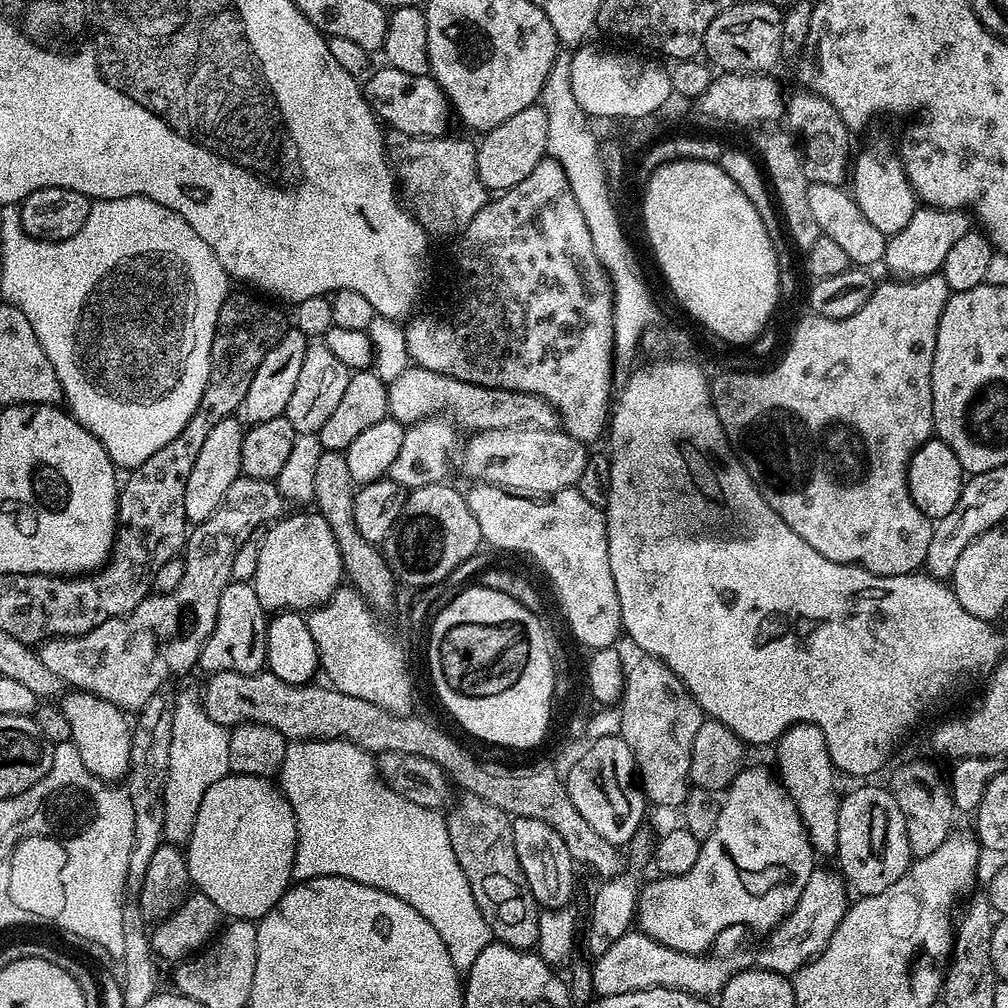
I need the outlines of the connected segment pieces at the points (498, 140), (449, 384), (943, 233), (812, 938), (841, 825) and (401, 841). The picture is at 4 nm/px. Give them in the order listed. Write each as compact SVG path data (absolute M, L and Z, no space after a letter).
M537 102L526 106L514 118L506 118L498 126L479 137L476 149L476 173L489 193L499 194L508 188L518 186L527 178L541 160L548 156L548 109Z
M415 366L402 370L402 374L398 374L398 378L388 384L388 414L399 424L416 424L428 416L447 413L447 408L453 408L457 416L455 419L461 425L464 423L472 428L471 430L492 428L492 388L481 384L467 384L453 376Z
M917 207L916 213L893 236L888 237L884 251L883 267L888 267L893 277L917 280L919 276L934 276L943 269L946 253L962 234L970 230L967 211L954 208Z
M812 871L806 882L806 890L802 890L802 898L798 898L792 913L763 937L764 945L757 956L752 952L695 956L674 950L639 930L627 932L622 938L618 938L618 942L614 942L614 946L610 946L610 950L606 950L606 954L597 957L592 964L595 995L613 996L647 988L669 988L688 992L691 996L716 998L734 973L752 965L791 977L805 968L824 949L826 942L830 942L834 930L838 930L838 924L842 922L840 904L850 904L850 892L845 881L833 872Z
M887 787L856 788L841 799L834 860L840 863L839 871L853 893L873 896L882 894L882 890L890 890L898 878L907 874L913 859L902 810Z
M298 740L289 743L288 753L278 773L278 787L288 799L288 804L292 807L292 813L296 819L296 857L292 867L293 873L302 874L305 880L313 880L319 876L350 878L354 882L362 882L366 886L374 886L378 890L386 890L402 898L402 902L414 906L414 910L418 910L418 914L422 914L422 918L426 918L426 922L430 922L430 926L438 930L438 938L446 942L446 950L450 950L450 958L454 966L462 974L467 973L477 961L478 954L482 954L482 950L486 950L486 946L493 943L493 938L490 926L486 926L486 918L482 918L482 910L478 910L478 902L474 902L470 882L466 882L466 874L462 874L462 866L458 866L458 858L454 858L454 846L450 846L448 821L437 809L418 806L398 795L381 781L380 773L376 771L375 766L376 756L349 740Z

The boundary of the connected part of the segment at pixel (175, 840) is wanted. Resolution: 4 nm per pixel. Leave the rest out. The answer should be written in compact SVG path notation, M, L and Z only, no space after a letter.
M179 693L174 706L174 734L170 740L168 777L164 787L165 826L163 839L173 846L187 845L198 818L198 806L214 782L230 772L229 729L206 714L199 695Z

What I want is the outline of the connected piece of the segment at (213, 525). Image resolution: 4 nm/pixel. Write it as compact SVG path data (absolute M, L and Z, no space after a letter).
M240 475L230 490L226 490L226 498L222 498L214 514L189 531L182 552L182 582L178 582L174 590L149 594L130 614L102 622L102 626L81 636L55 636L52 640L45 640L38 648L43 664L52 673L58 674L69 689L91 692L125 713L139 713L150 698L154 698L154 694L167 685L164 683L171 676L184 676L191 668L197 667L202 646L206 646L206 638L210 638L210 630L214 630L214 621L218 619L218 601L222 599L222 590L226 590L232 580L234 554L238 554L238 550L242 550L242 546L255 537L252 535L256 531L261 531L260 523L271 525L281 519L285 512L284 495L276 489L273 481Z

